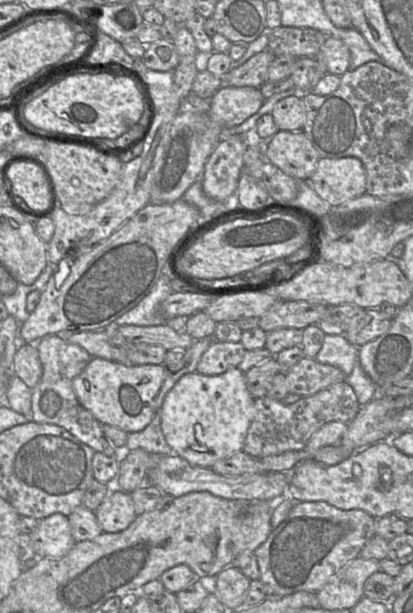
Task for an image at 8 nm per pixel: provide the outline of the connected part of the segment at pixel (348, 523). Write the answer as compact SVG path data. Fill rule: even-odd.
M295 502L286 519L272 530L267 540L254 554L260 579L270 596L285 596L298 591L317 592L330 582L349 561L360 556L365 544L374 536L375 518L360 509L342 510L327 502Z

